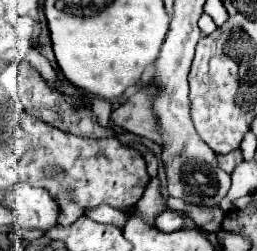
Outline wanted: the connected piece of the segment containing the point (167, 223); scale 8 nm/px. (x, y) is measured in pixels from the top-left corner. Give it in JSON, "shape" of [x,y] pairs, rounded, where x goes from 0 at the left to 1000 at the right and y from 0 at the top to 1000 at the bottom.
{"shape":[[[642,837],[634,853],[619,853],[603,869],[603,908],[619,908],[626,924],[681,924],[712,908],[712,861],[696,845],[673,837]]]}

